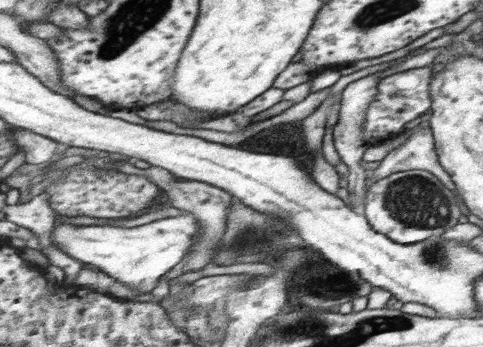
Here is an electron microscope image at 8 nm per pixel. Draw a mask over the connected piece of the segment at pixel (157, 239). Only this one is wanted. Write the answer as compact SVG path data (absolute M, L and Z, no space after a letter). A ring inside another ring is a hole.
M183 212L179 216L154 220L131 228L62 223L51 233L52 243L66 255L83 266L89 263L99 267L102 272L143 294L150 293L161 278L185 261L187 255L193 251L193 245L197 245L201 223L197 215Z

